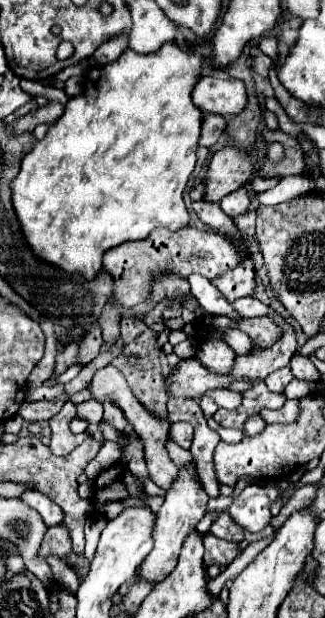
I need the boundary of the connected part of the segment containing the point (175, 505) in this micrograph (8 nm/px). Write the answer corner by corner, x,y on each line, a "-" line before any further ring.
193,467
187,469
179,469
179,477
177,481
171,485
171,489
167,491
165,503
157,513
157,521
155,521
155,545
151,549
151,553
145,557
145,561
141,563
141,569
137,571
137,577
145,579
145,581
153,581
159,583
163,581
177,565
177,557
181,553
181,545
187,537
187,533
191,529
197,527
199,519
205,515
205,507
207,507
207,493
201,487
201,483
193,477
195,471

